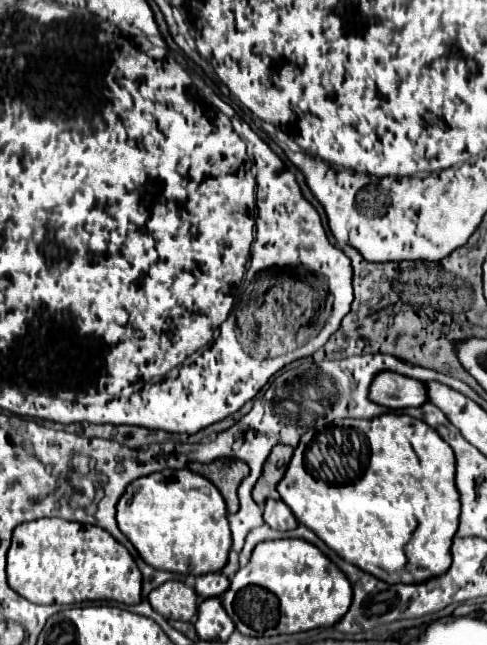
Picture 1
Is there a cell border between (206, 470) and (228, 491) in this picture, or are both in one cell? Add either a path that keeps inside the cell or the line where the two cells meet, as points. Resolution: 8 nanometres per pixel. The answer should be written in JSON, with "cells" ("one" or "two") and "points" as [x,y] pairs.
{"cells":"one","points":[[218,481]]}

